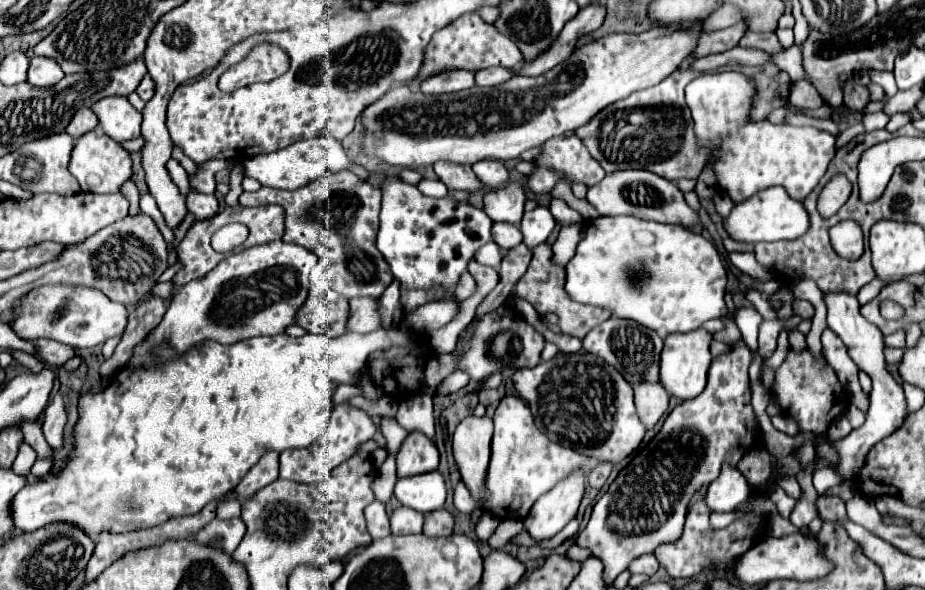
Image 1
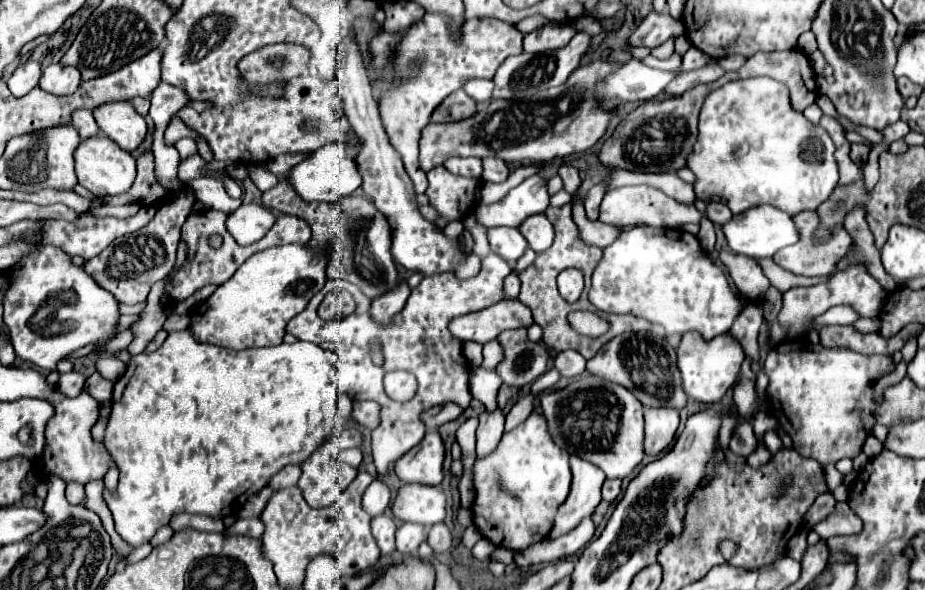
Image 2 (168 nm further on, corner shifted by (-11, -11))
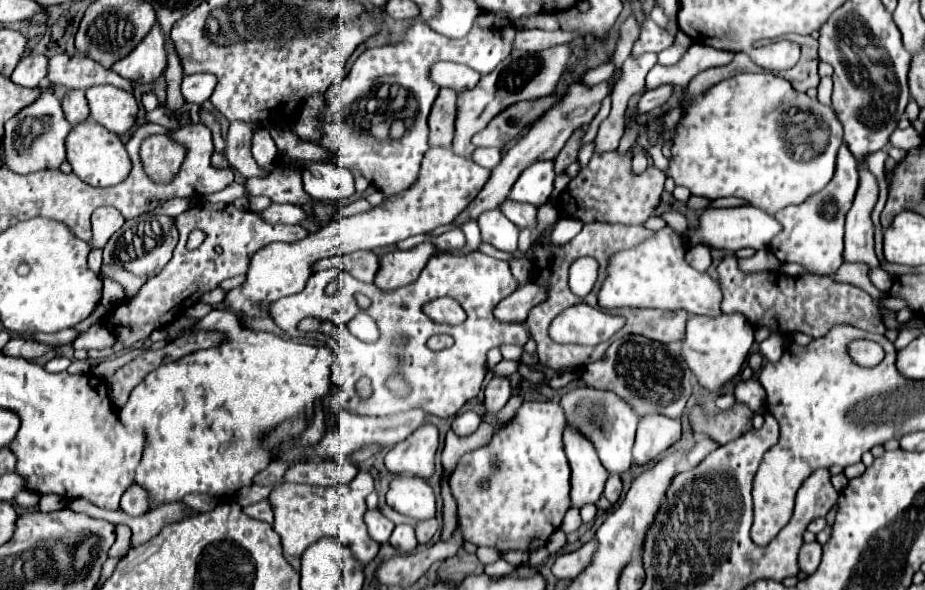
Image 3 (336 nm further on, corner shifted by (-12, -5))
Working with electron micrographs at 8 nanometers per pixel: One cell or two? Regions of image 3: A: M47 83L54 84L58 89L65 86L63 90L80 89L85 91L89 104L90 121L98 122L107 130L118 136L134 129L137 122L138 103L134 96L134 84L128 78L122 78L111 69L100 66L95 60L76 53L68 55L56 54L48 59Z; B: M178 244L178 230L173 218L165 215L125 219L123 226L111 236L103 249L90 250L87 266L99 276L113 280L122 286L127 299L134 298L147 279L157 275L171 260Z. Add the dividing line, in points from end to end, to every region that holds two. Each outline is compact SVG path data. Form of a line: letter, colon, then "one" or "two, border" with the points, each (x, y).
A: two, border (85, 91), (91, 85), (112, 84), (133, 93)
B: two, border (103, 249), (102, 262), (99, 269), (102, 277)

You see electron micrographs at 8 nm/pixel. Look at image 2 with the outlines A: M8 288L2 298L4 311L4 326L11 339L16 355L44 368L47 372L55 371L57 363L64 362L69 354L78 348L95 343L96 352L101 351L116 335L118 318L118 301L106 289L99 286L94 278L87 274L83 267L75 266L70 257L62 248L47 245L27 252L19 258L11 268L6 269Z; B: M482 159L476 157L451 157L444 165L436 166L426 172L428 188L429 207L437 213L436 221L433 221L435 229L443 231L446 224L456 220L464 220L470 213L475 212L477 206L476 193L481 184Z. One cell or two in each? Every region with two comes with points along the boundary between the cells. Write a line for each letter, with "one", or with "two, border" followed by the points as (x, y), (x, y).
A: one
B: two, border (442, 165), (454, 173), (480, 179)

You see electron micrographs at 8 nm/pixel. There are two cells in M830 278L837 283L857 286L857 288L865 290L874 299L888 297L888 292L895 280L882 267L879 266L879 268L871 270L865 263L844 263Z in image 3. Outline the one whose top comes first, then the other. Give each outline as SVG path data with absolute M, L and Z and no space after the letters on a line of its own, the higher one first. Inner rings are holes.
M844 263L833 276L830 276L834 282L847 283L861 290L865 290L869 296L874 299L881 299L882 297L888 297L888 293L880 292L872 281L869 280L869 269L865 263Z
M879 266L879 268L873 270L871 270L871 268L869 269L869 280L872 281L871 283L873 283L880 292L888 293L895 279Z

